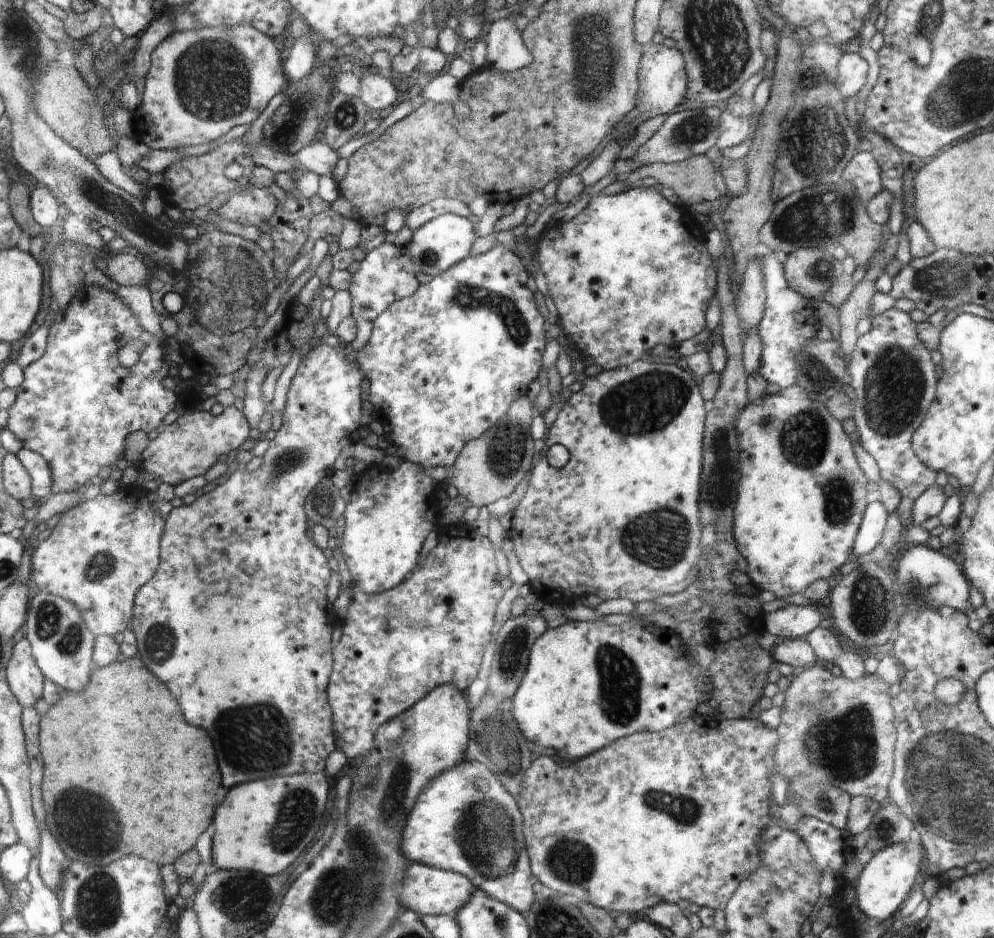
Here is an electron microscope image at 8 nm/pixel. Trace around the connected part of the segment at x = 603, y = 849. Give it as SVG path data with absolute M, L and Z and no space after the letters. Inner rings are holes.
M696 713L695 717L680 721L664 731L641 731L640 733L632 733L627 737L618 739L615 743L609 744L608 748L603 748L594 754L585 756L583 759L572 761L572 764L568 768L562 768L558 762L550 760L548 756L540 756L538 758L538 755L534 755L529 769L524 773L521 784L521 795L517 798L524 815L524 836L527 837L528 852L531 853L532 874L537 876L538 882L542 882L542 884L553 888L558 894L573 894L579 898L580 902L586 901L607 911L616 910L616 912L628 913L632 917L641 917L643 912L658 903L667 902L676 904L680 900L689 900L690 903L698 904L701 907L709 906L714 910L725 910L727 904L730 903L732 895L735 894L736 888L740 887L738 884L763 863L763 852L759 848L759 838L767 828L776 824L776 812L772 808L772 803L776 800L776 788L772 787L772 776L776 776L776 773L778 773L775 759L775 748L778 746L778 742L779 733L774 729L768 728L757 716L752 718L726 719L722 717L715 718L714 716L705 717Z

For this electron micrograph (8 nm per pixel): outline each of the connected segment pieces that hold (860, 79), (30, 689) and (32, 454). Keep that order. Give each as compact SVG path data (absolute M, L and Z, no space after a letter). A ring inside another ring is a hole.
M845 52L838 64L838 84L840 92L846 98L858 94L860 89L866 84L868 74L868 63L860 53L850 54Z
M24 636L15 643L8 663L10 686L24 708L34 707L45 696L47 676L35 657L31 640Z
M22 448L18 452L18 456L31 472L34 496L38 497L41 502L50 498L54 486L54 477L49 460L46 460L39 452L26 448Z

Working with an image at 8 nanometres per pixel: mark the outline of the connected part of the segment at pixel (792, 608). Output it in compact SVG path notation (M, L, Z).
M789 605L765 615L768 632L779 639L805 637L819 626L818 605Z

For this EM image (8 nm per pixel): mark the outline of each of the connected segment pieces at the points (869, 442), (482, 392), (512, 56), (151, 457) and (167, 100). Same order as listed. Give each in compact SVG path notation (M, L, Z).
M894 308L874 316L870 330L857 338L856 346L847 364L849 377L847 382L852 386L855 396L852 417L857 431L860 432L861 445L876 460L880 476L894 484L902 497L907 496L914 501L934 485L934 478L936 478L936 471L920 461L917 453L912 452L914 446L912 434L922 426L935 400L936 382L939 382L934 374L936 370L930 360L930 352L920 340L916 325L917 323L911 320L909 313L903 313Z
M497 244L488 252L479 255L468 256L461 260L454 267L441 272L426 284L421 284L419 290L412 296L404 297L392 303L388 310L384 311L375 320L374 331L371 332L370 340L359 350L353 352L356 362L360 368L368 375L368 396L366 399L374 407L375 415L384 428L384 435L392 444L404 448L405 457L414 464L428 468L432 466L449 466L455 464L459 458L459 452L463 450L468 442L478 439L483 432L490 430L496 423L500 422L511 408L511 404L524 394L530 386L530 382L536 380L540 372L540 358L546 346L546 336L544 336L544 318L540 316L534 296L530 288L526 286L528 282L528 272L524 266L520 266L520 258L512 254L512 250L503 244Z
M514 15L491 22L484 39L487 44L488 66L500 70L516 70L532 62L530 48L526 50L524 46Z
M236 406L225 408L221 415L210 411L194 411L181 414L180 418L150 443L143 454L146 466L159 466L163 483L181 484L208 474L212 466L227 457L230 452L247 446L250 426L243 411Z
M239 24L236 27L206 27L202 29L194 29L189 31L176 30L172 36L169 36L156 50L153 56L153 65L150 74L146 77L146 88L142 97L142 104L138 108L138 115L134 123L134 129L140 142L145 143L150 150L166 149L177 150L184 146L200 146L200 144L210 144L218 138L222 138L224 134L228 134L230 130L242 124L250 124L254 118L258 118L262 114L262 110L269 106L268 102L282 90L282 86L286 84L286 70L282 70L282 58L280 52L274 44L274 38L268 38L267 33L260 32L251 24Z

